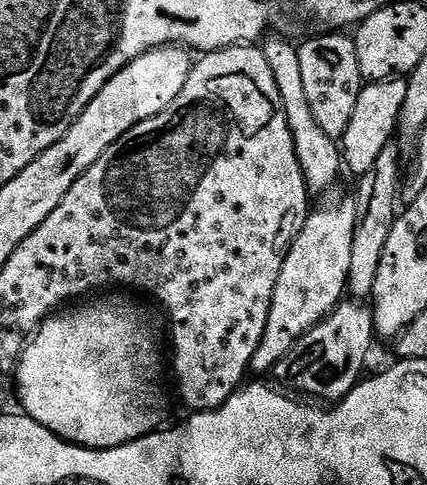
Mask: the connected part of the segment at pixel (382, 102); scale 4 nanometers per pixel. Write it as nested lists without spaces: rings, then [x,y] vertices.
[[[403,77],[389,78],[387,82],[368,82],[361,89],[358,104],[354,104],[354,116],[350,116],[350,128],[346,128],[342,139],[342,162],[356,176],[370,172],[378,160],[382,148],[393,141],[400,124],[402,104],[406,98],[407,81]]]

